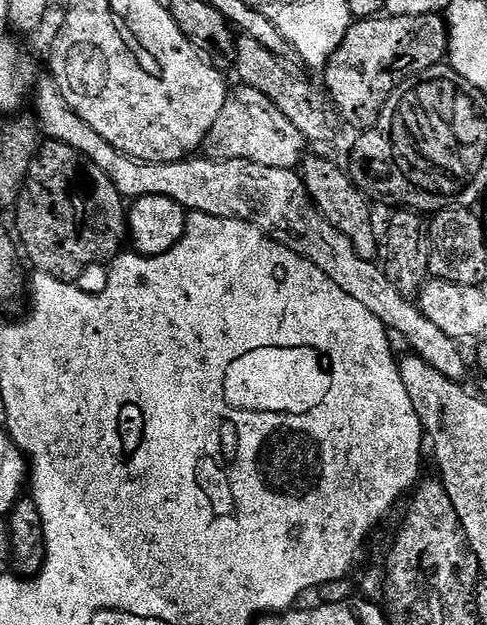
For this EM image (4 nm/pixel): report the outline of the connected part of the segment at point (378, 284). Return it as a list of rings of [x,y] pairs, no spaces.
[[[53,79],[46,81],[38,88],[34,96],[33,115],[38,127],[49,139],[59,140],[72,150],[84,154],[97,168],[116,186],[116,190],[124,198],[140,196],[159,196],[172,198],[187,213],[199,212],[212,214],[220,218],[243,220],[262,231],[262,235],[270,236],[280,246],[308,258],[344,294],[352,294],[356,302],[362,303],[391,333],[403,336],[411,344],[413,355],[427,360],[433,368],[440,370],[449,380],[461,381],[466,372],[466,364],[462,361],[459,345],[440,326],[428,322],[421,308],[413,299],[402,295],[392,282],[388,282],[385,271],[375,261],[360,258],[352,246],[352,242],[340,230],[332,226],[324,218],[324,214],[315,206],[314,201],[306,193],[306,183],[297,171],[288,168],[260,166],[247,160],[207,160],[205,158],[187,158],[161,164],[160,162],[143,162],[126,156],[116,146],[108,146],[88,122],[84,122],[70,107],[68,102],[58,93]]]

